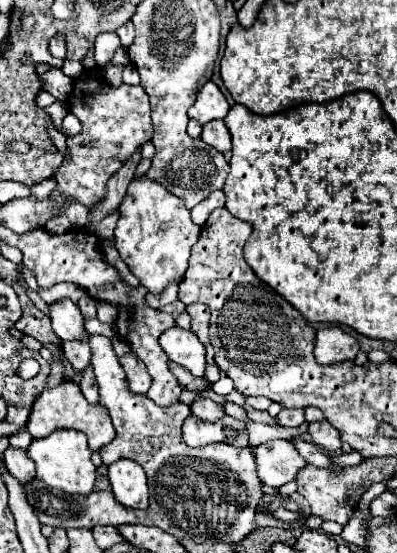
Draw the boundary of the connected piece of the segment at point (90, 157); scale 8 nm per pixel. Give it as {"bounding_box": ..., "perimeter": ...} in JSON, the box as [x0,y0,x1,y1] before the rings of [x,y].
{"bounding_box":[51,68,153,208],"perimeter":[[[83,68],[77,80],[73,80],[73,90],[67,98],[69,112],[79,118],[81,132],[67,138],[69,158],[63,160],[61,168],[53,174],[57,188],[51,192],[55,204],[63,200],[75,200],[85,208],[93,208],[105,198],[107,180],[121,168],[135,148],[143,146],[153,136],[153,124],[149,116],[149,98],[141,86],[111,86],[107,84],[97,70]]]}

